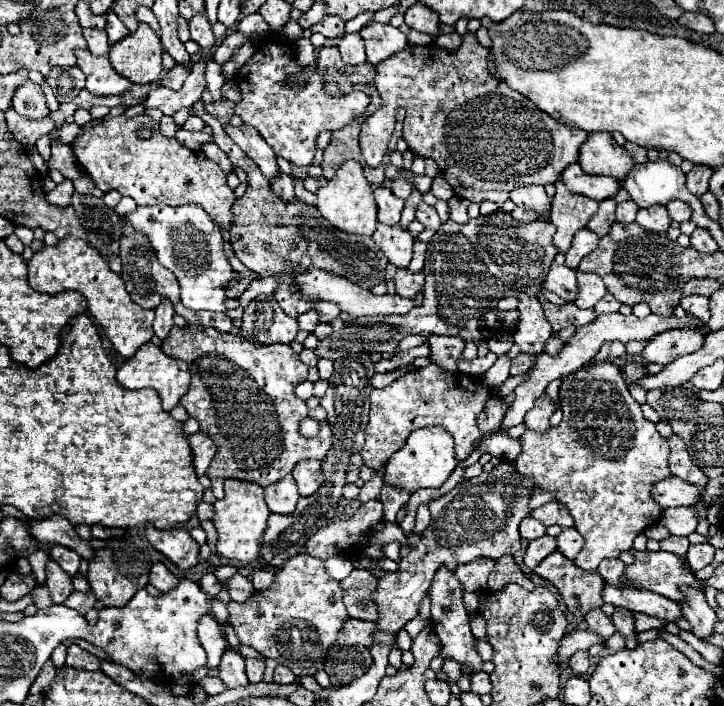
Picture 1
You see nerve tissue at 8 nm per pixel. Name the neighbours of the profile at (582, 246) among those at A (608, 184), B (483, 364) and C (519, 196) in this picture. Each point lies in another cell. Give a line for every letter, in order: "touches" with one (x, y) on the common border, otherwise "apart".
A: apart
B: apart
C: apart

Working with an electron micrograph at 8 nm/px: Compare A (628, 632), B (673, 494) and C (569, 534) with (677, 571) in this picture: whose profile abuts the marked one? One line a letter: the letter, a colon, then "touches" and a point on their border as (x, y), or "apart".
A: apart
B: apart
C: apart

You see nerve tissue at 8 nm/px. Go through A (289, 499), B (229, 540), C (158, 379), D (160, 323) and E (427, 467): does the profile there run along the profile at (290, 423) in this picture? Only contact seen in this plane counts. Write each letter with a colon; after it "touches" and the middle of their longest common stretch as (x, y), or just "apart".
A: touches (278, 480)
B: touches (239, 479)
C: touches (187, 366)
D: touches (168, 333)
E: apart

